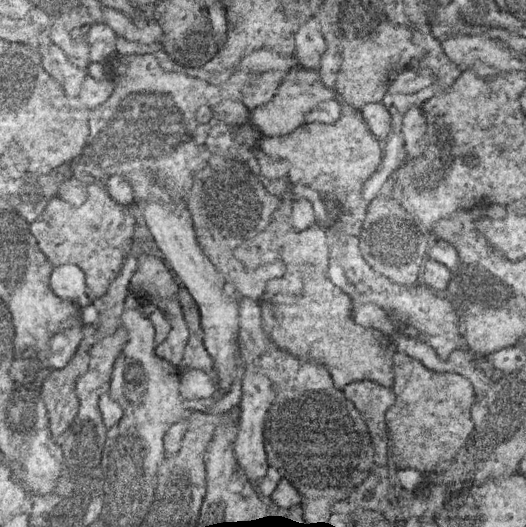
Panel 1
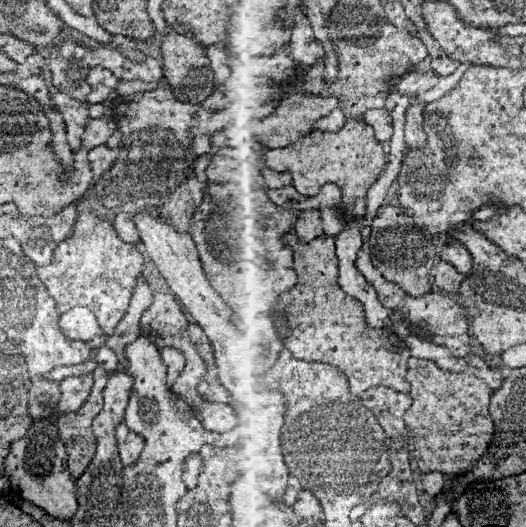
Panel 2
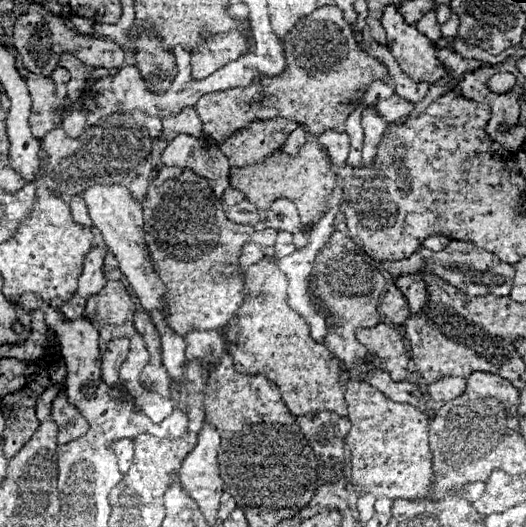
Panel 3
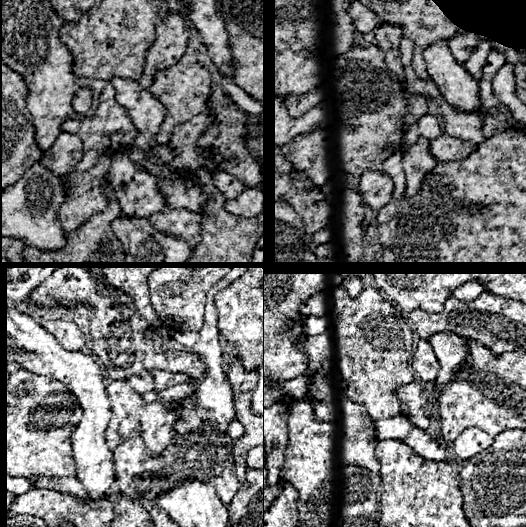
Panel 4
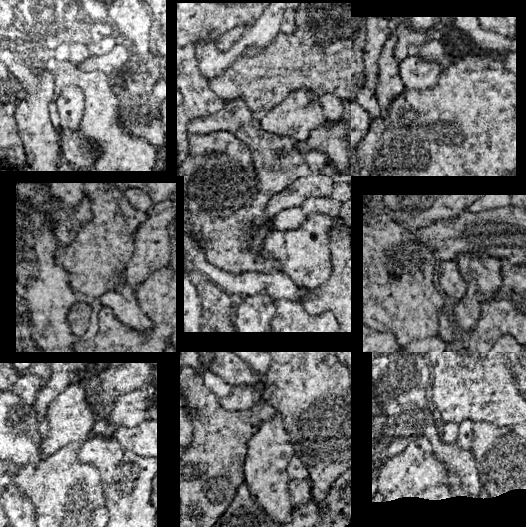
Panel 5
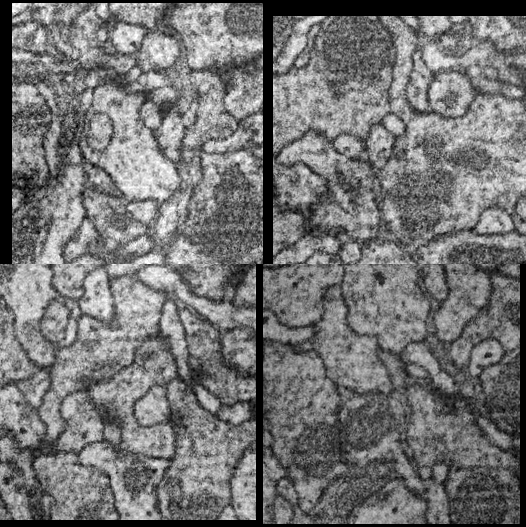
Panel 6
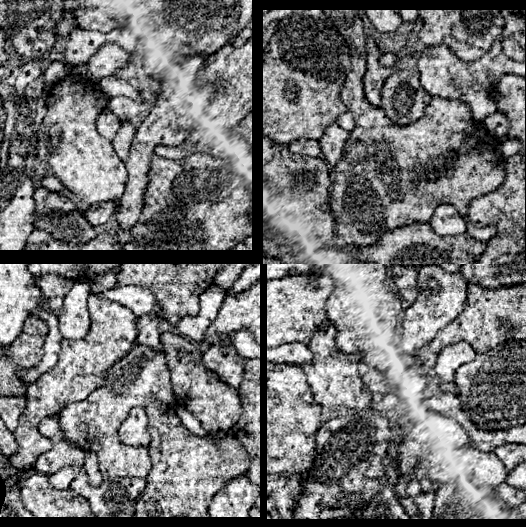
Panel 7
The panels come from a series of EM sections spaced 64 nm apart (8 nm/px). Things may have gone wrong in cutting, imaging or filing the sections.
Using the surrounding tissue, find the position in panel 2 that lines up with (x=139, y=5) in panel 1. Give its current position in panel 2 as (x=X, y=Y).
(x=136, y=44)

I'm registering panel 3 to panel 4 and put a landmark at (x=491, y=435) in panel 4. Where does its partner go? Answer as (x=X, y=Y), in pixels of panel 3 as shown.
(x=461, y=379)

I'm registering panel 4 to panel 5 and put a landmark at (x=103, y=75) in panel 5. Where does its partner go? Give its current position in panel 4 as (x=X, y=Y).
(x=171, y=405)

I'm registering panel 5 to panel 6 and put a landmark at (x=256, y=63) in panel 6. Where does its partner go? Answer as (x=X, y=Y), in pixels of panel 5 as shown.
(x=237, y=40)

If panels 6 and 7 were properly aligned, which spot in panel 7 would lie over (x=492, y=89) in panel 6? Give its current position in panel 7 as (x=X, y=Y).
(x=446, y=90)

